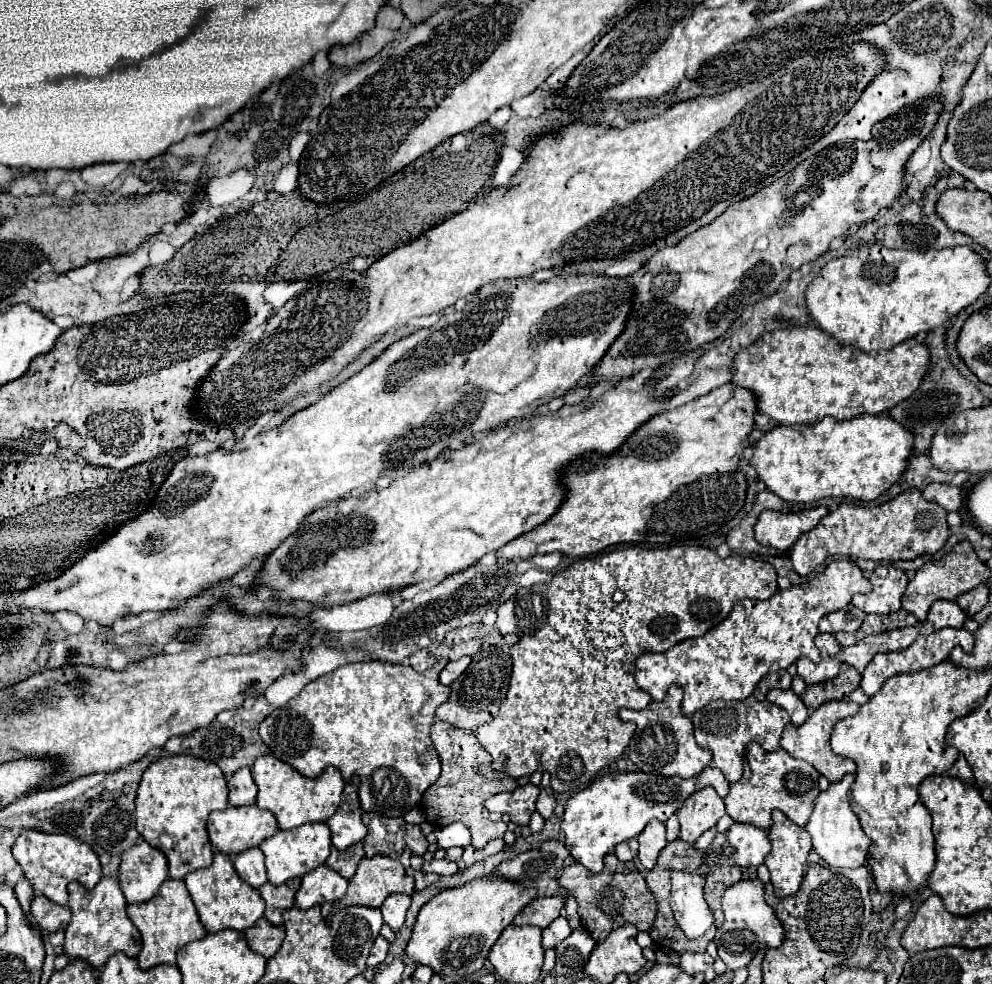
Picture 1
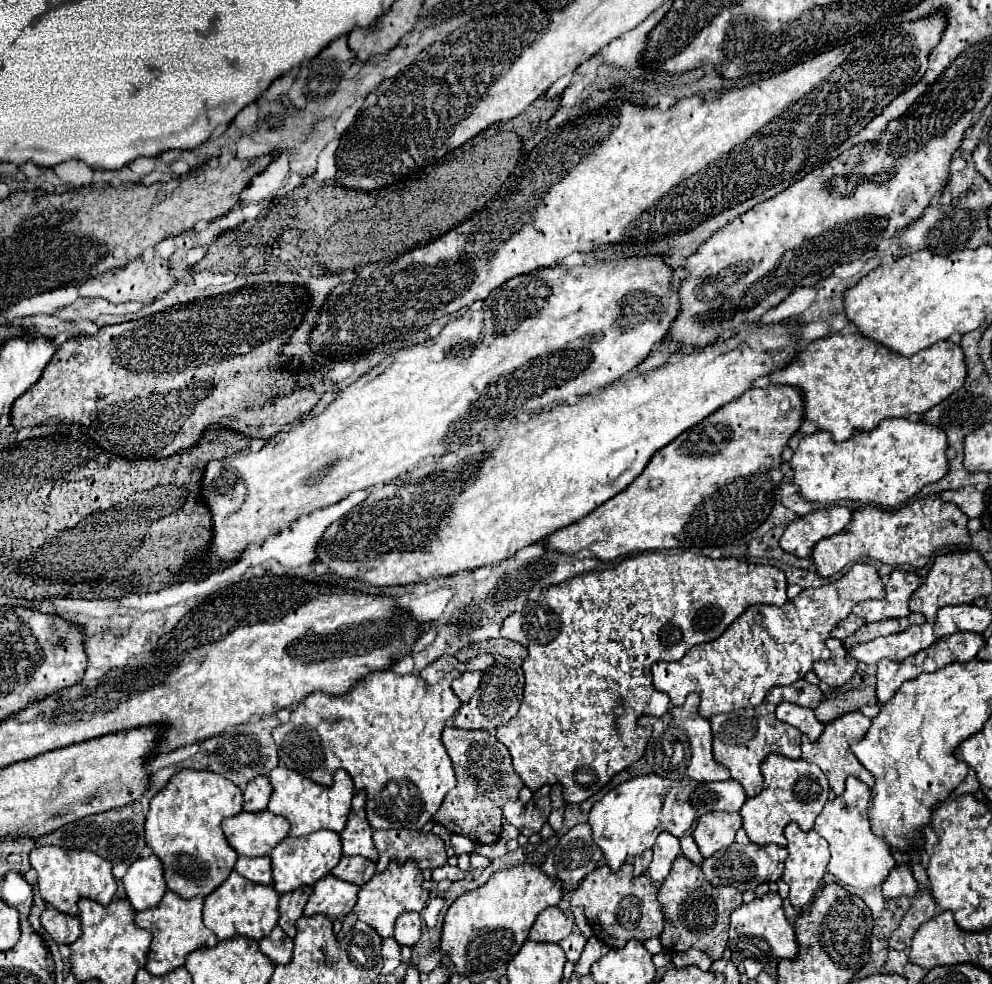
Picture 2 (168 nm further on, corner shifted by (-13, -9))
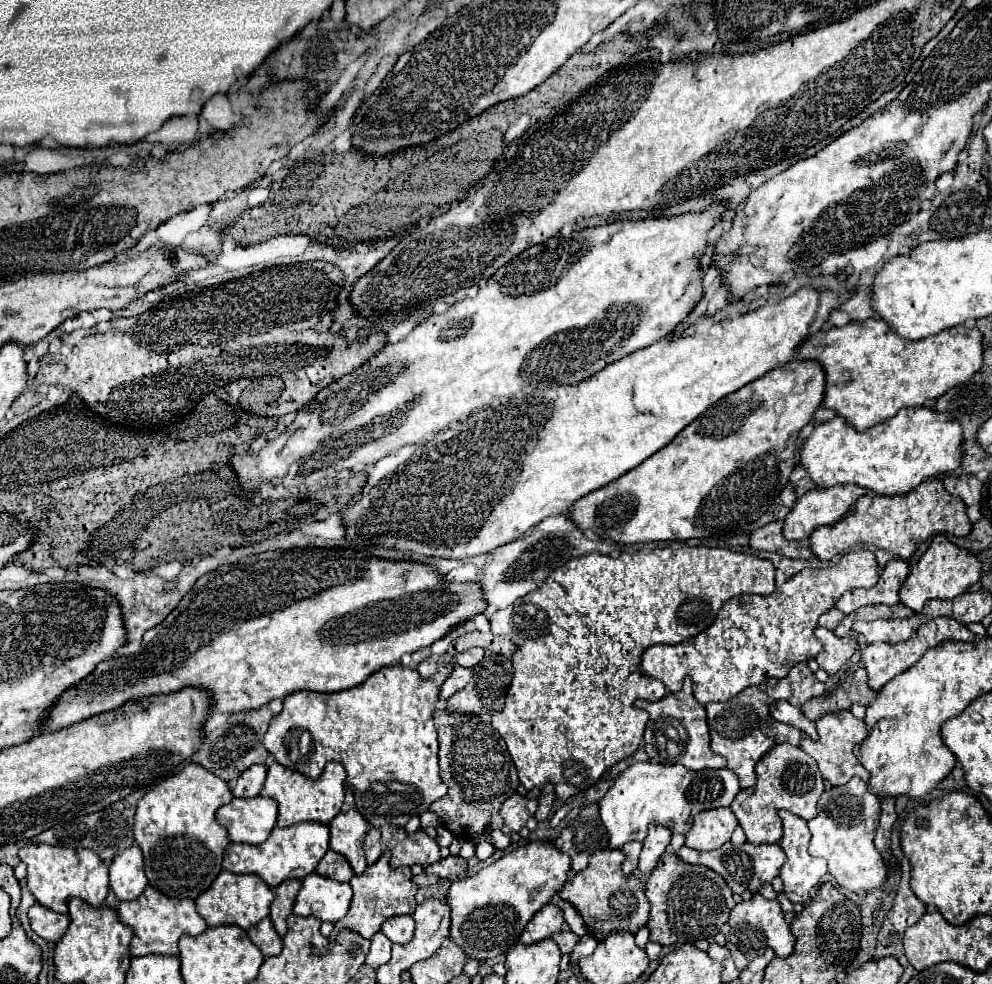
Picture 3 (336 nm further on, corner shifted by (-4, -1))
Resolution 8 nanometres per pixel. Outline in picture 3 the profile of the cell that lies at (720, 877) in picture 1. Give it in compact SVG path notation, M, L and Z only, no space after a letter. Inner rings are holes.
M665 851L659 857L659 863L645 885L645 897L651 903L651 917L647 923L651 941L667 947L675 943L695 943L699 939L711 941L727 923L729 911L735 907L733 891L719 873L705 865L689 865L671 851Z

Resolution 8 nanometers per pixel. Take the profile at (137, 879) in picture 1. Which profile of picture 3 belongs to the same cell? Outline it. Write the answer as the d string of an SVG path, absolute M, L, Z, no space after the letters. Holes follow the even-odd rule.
M137 845L117 853L109 867L111 873L111 889L119 901L137 899L147 885L145 869L143 869L143 853Z

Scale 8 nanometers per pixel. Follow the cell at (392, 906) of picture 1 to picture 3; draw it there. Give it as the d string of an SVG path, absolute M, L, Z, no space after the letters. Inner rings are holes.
M403 915L403 917L393 917L385 921L381 927L381 933L391 941L391 943L409 943L413 939L413 917Z

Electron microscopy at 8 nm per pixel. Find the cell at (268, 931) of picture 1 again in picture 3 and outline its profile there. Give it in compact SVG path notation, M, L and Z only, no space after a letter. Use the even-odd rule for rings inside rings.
M265 917L263 921L259 921L257 925L253 925L249 931L249 939L263 951L265 957L269 955L279 955L283 949L283 941L281 937L275 933L273 923L269 917Z

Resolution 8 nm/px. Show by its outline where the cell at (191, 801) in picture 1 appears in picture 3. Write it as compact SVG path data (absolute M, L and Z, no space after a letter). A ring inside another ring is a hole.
M189 763L181 773L161 781L159 785L155 785L151 791L147 791L139 799L139 805L135 811L133 835L143 851L145 873L147 873L151 887L159 889L161 893L165 893L169 897L189 897L189 899L197 899L205 889L209 889L213 879L221 873L223 853L225 853L227 845L231 843L227 829L215 821L215 811L221 805L229 803L231 799L233 799L233 795L225 781L221 781L217 775L209 773L205 767L193 765L193 763Z

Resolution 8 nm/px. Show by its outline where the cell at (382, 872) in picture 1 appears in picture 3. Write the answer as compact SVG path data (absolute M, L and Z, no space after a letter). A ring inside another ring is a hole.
M385 851L375 865L369 865L363 875L351 877L349 885L353 889L353 901L349 907L349 913L343 917L343 927L347 927L353 933L359 933L365 939L371 939L383 925L385 919L395 917L395 915L411 915L415 909L415 893L417 885L411 881L411 869L409 867L399 867L393 869L389 865L389 853Z

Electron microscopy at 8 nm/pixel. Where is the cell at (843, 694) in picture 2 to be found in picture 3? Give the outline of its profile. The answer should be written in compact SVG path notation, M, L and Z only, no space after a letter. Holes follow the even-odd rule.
M851 663L849 669L831 675L825 687L827 691L821 697L809 699L801 707L803 715L811 721L817 721L827 713L851 709L853 703L869 705L877 697L877 691L869 689L867 685L867 671L861 663Z

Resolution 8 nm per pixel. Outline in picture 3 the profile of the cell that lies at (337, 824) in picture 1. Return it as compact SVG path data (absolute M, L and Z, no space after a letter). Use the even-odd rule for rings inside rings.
M347 785L345 789L345 803L339 815L329 823L331 829L331 841L329 847L337 853L341 853L349 865L353 867L355 875L361 875L367 867L365 853L363 853L363 839L371 825L361 817L361 813L355 807L353 799L353 787Z

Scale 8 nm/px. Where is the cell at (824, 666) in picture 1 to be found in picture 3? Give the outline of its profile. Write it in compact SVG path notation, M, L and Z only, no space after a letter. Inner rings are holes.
M817 627L815 635L823 645L823 651L815 659L817 659L819 667L825 669L829 675L837 673L841 669L841 665L857 649L857 639L855 637L837 637L833 631L823 629L823 627Z

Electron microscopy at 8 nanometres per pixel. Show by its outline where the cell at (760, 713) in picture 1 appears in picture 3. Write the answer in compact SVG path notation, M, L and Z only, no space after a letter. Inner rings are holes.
M807 663L795 665L785 679L769 679L763 685L755 685L753 689L741 691L737 697L725 701L725 703L709 703L707 709L707 723L711 731L711 749L727 759L727 767L737 773L741 781L741 789L755 785L755 763L773 747L779 743L791 743L799 745L801 731L783 723L773 721L769 715L769 707L777 699L785 699L793 705L803 705L805 701L825 693L825 685L813 677L813 671L807 667Z

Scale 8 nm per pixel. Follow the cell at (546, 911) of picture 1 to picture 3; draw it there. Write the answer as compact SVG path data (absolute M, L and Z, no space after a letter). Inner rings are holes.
M549 903L533 917L533 921L529 921L529 925L523 929L519 941L523 945L533 945L537 941L551 937L553 933L559 933L561 925L563 925L563 915L561 915L559 907Z

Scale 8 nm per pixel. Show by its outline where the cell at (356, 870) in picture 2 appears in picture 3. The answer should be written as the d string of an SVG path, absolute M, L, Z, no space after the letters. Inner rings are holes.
M335 851L325 853L325 857L319 861L315 873L321 877L337 879L337 881L349 881L353 877L353 869L351 869L351 865L347 865L347 859L343 855L337 855Z

